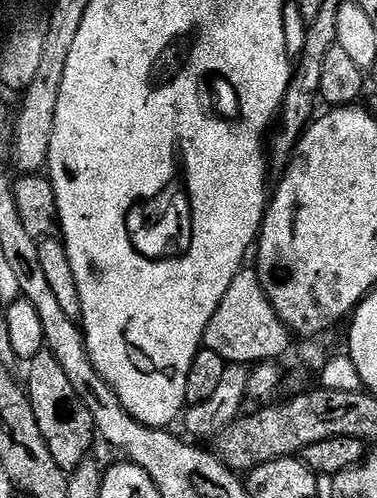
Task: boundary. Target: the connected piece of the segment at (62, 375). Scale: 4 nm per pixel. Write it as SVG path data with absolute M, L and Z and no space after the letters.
M40 352L30 362L30 368L32 370L26 379L26 388L38 418L38 430L42 430L42 438L46 438L46 446L50 446L50 454L60 469L69 474L76 472L93 455L92 443L98 440L94 418L78 398L66 370L62 369L52 352Z

